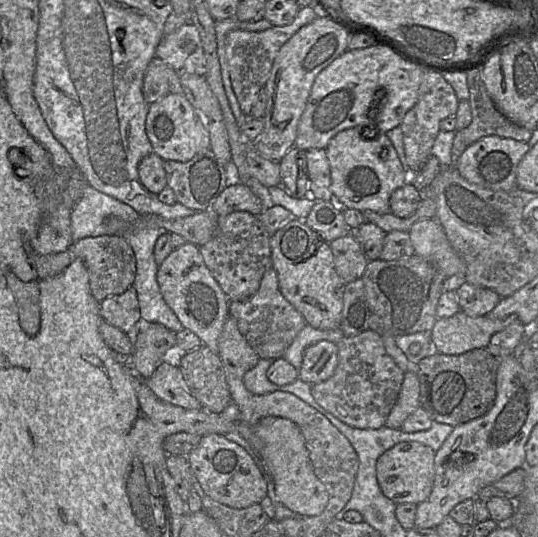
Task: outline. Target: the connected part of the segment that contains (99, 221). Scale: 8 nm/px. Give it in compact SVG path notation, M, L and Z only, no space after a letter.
M86 185L71 214L73 241L106 235L105 219L108 216L117 216L129 223L139 218L129 205Z

